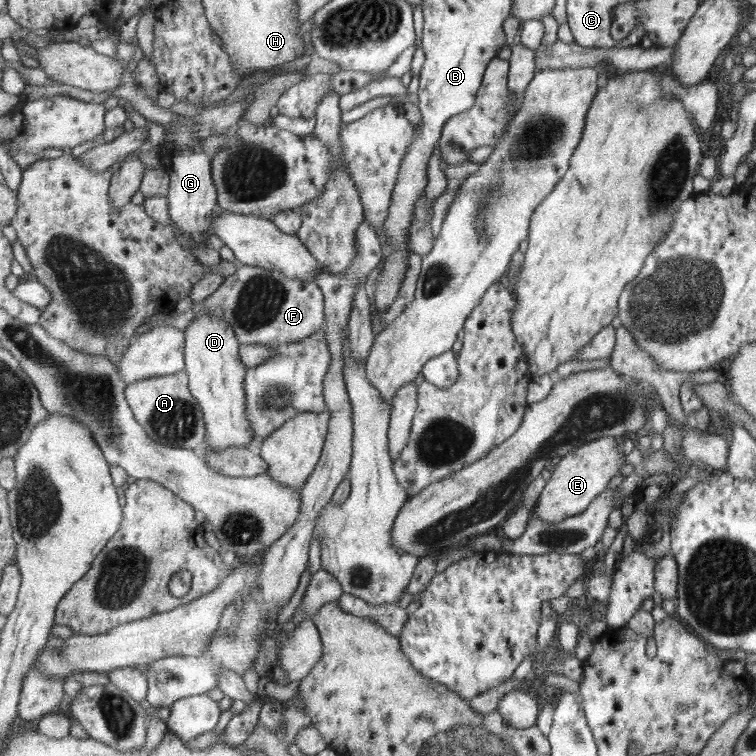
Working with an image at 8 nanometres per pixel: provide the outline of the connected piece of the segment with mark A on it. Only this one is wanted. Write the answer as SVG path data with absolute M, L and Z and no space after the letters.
M188 372L143 379L126 387L126 399L138 421L155 442L173 448L202 449L207 442L206 418L190 389Z

